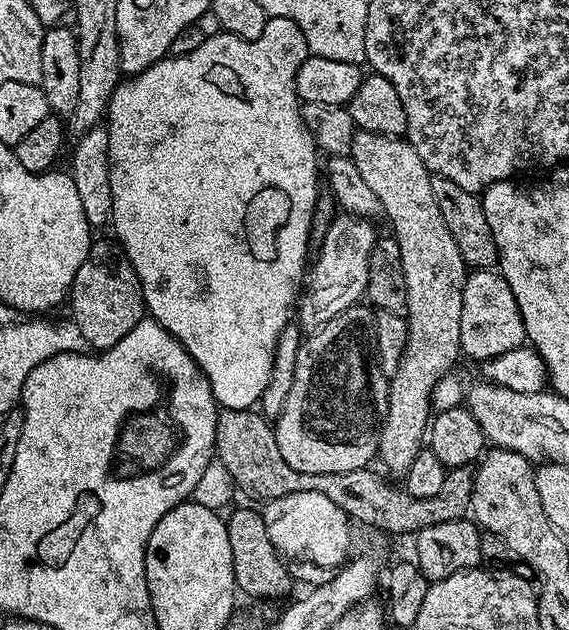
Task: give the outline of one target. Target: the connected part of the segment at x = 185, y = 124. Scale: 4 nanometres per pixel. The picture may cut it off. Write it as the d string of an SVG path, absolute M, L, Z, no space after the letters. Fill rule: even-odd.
M269 17L264 32L254 42L223 32L211 38L203 38L201 47L196 48L194 54L164 57L159 62L153 62L144 72L119 81L104 115L110 153L113 237L140 280L142 301L149 317L185 345L192 360L210 381L212 392L222 410L249 410L260 403L272 372L278 337L296 310L302 282L300 276L302 274L303 277L305 269L306 245L310 242L312 208L316 202L316 168L320 166L319 151L306 133L306 125L302 122L302 106L294 90L293 78L298 71L298 64L309 56L307 38L296 23L289 18ZM286 29L291 30L294 36L286 37L276 31Z

